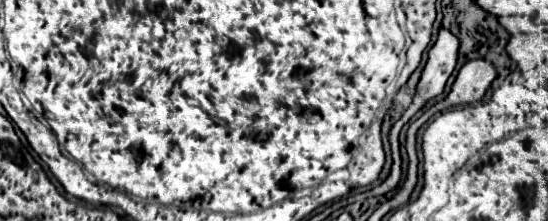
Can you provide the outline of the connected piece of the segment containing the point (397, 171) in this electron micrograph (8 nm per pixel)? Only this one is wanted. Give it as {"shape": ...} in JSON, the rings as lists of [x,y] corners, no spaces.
{"shape":[[[441,28],[439,30],[439,36],[437,36],[437,42],[433,44],[433,48],[429,50],[429,58],[427,58],[427,64],[425,64],[425,70],[421,72],[421,80],[419,80],[419,84],[417,84],[417,92],[415,92],[415,96],[413,96],[413,102],[411,102],[411,106],[405,110],[405,114],[391,126],[391,130],[389,130],[389,142],[391,142],[391,156],[393,156],[393,164],[391,164],[391,172],[389,172],[389,178],[385,180],[385,182],[381,182],[379,186],[375,186],[371,192],[367,192],[367,196],[383,196],[383,194],[387,194],[387,192],[391,192],[395,186],[397,186],[397,182],[401,180],[401,156],[399,156],[399,140],[397,140],[397,136],[399,136],[399,132],[401,132],[401,128],[403,128],[403,124],[407,124],[413,116],[415,116],[415,112],[419,112],[427,102],[429,102],[429,88],[435,88],[435,94],[431,96],[431,100],[433,98],[437,98],[441,92],[443,92],[443,88],[445,88],[445,82],[449,80],[449,76],[451,76],[451,72],[455,70],[455,64],[457,64],[457,52],[459,52],[459,40],[449,32],[449,30],[445,30],[445,28]]]}

